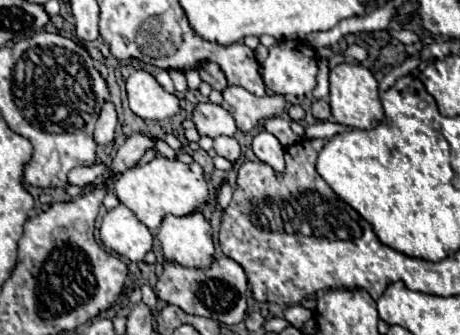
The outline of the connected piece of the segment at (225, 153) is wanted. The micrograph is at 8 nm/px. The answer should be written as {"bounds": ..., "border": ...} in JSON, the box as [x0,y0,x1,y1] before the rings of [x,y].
{"bounds":[215,136,241,162],"border":[[[219,136],[215,138],[215,152],[223,158],[227,158],[229,162],[237,162],[239,156],[241,156],[241,146],[235,138],[229,138],[229,136]]]}

